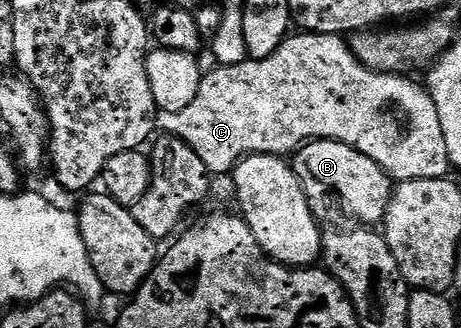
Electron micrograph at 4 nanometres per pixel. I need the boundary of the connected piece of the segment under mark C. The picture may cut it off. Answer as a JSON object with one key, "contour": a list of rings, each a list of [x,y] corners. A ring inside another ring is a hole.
{"contour":[[[296,31],[287,37],[266,59],[257,61],[255,59],[245,59],[237,65],[221,65],[212,67],[212,70],[205,72],[200,79],[198,95],[194,95],[194,100],[187,107],[182,107],[182,111],[170,111],[169,113],[160,113],[158,125],[161,130],[169,137],[182,139],[190,147],[194,147],[198,159],[206,163],[209,174],[216,173],[231,174],[236,168],[240,158],[247,157],[250,153],[273,153],[276,157],[295,154],[301,145],[309,141],[341,141],[374,159],[382,171],[386,171],[393,182],[413,181],[414,179],[430,179],[434,176],[432,169],[432,133],[434,137],[434,106],[432,103],[432,94],[428,92],[423,84],[415,85],[408,78],[408,75],[399,73],[386,73],[379,69],[371,69],[369,65],[364,65],[352,51],[351,44],[343,36],[335,33],[309,33],[307,31]]]}

